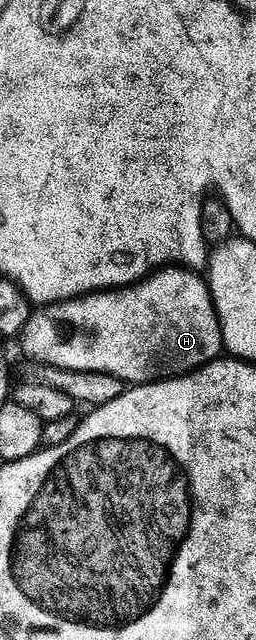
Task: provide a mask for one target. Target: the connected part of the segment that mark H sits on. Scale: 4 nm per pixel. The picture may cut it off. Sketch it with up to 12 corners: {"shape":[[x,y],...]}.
{"shape":[[171,265],[31,314],[47,368],[126,385],[224,351],[207,280]]}

